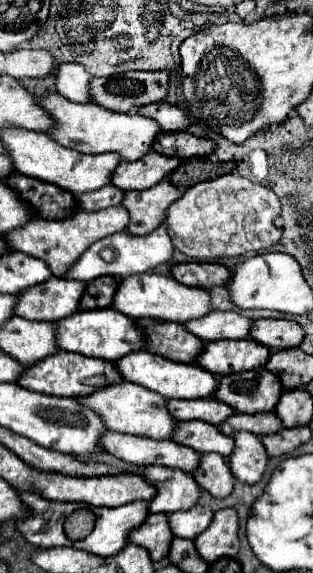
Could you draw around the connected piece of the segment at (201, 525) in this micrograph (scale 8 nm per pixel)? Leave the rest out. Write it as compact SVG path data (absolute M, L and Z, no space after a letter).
M199 504L191 510L169 514L169 526L173 534L177 538L189 538L189 540L195 540L203 530L207 530L211 520L213 520L213 510Z

